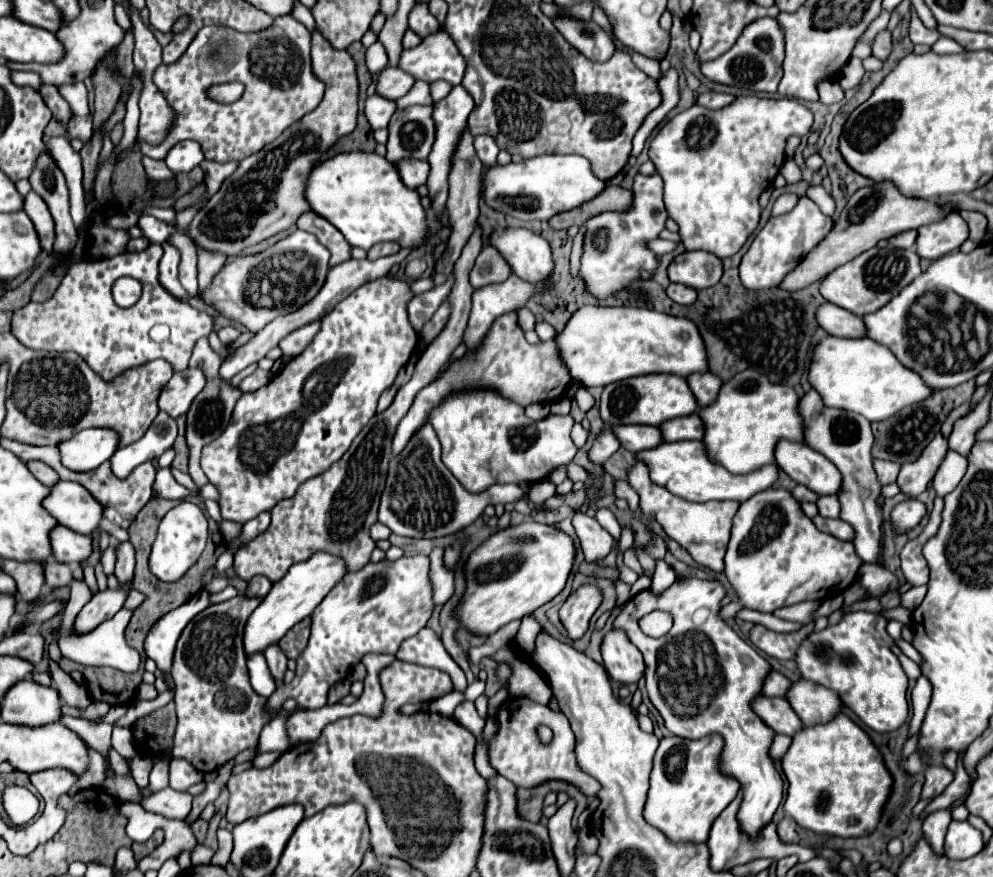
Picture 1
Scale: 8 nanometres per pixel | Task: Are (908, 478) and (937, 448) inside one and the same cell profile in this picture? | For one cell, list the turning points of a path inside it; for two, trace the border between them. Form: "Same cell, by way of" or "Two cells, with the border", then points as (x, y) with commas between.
Same cell, by way of (921, 465)

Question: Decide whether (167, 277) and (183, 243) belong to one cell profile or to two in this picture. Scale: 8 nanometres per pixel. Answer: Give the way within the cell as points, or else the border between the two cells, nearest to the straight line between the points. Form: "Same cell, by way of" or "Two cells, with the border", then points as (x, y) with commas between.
Two cells, with the border (168, 241), (175, 248), (178, 248), (178, 251), (181, 253), (181, 261), (178, 269), (178, 279), (181, 283), (181, 286), (188, 292), (188, 297)

